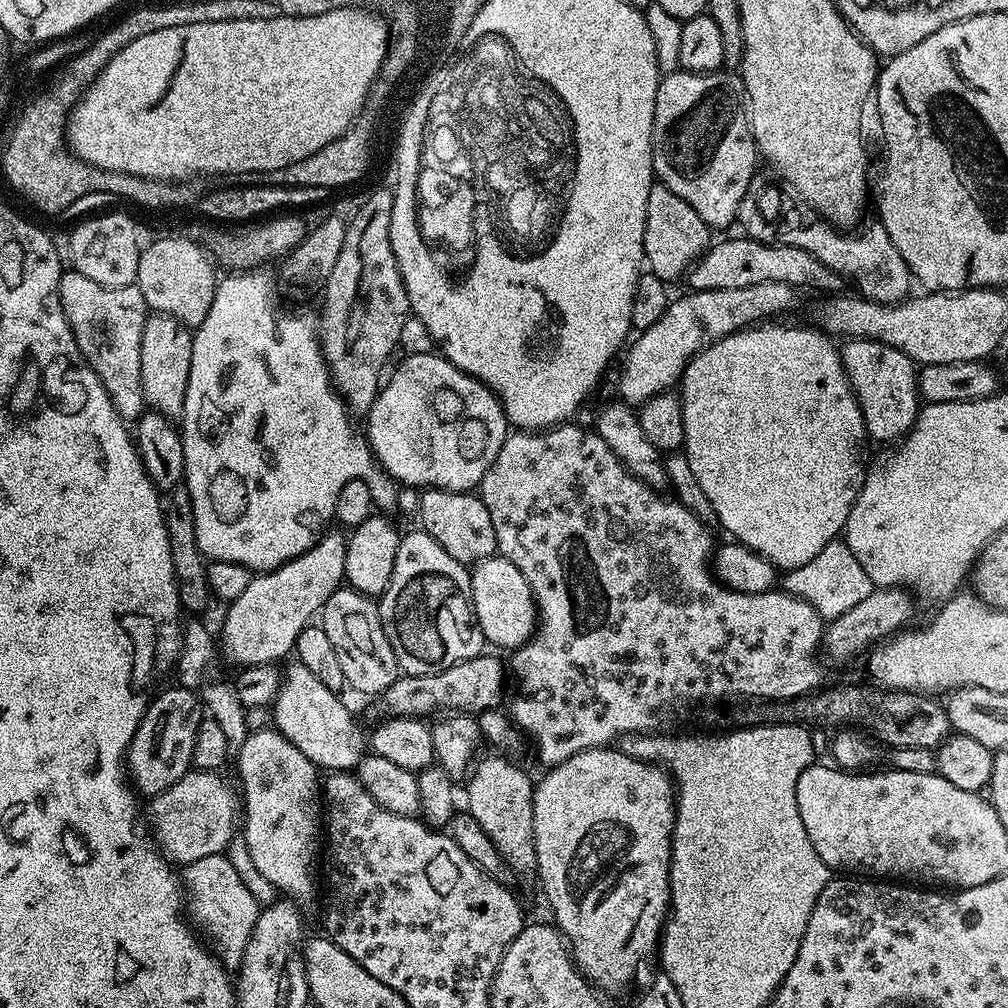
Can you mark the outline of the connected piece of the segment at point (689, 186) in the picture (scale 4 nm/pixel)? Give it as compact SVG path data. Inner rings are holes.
M677 70L667 73L661 79L658 86L658 94L654 98L654 122L652 123L652 170L655 179L659 183L664 184L670 190L674 190L674 194L678 194L678 198L682 198L682 202L690 202L690 206L694 206L694 210L698 210L698 218L702 218L702 222L706 222L709 229L728 228L736 220L736 215L740 212L740 207L744 204L744 199L748 196L748 187L752 184L752 175L756 172L756 164L758 165L758 153L756 143L752 137L752 128L748 124L748 105L744 94L744 82L739 75L732 70L721 70L718 72L686 72Z

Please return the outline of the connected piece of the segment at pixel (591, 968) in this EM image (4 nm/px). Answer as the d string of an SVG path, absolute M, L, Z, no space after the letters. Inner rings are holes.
M615 746L582 750L578 754L574 754L570 758L566 758L566 762L551 765L551 767L549 767L545 772L548 773L546 773L541 780L538 780L538 783L535 785L532 793L532 801L534 802L534 850L536 851L536 866L534 872L535 875L540 875L540 884L544 887L544 896L548 899L549 906L552 907L553 918L551 917L551 919L554 921L555 927L559 928L560 935L568 941L568 947L572 953L573 960L576 961L576 967L579 968L582 975L588 979L589 984L595 986L597 989L603 990L605 993L616 992L628 980L635 978L636 967L638 967L639 964L651 954L651 952L653 955L653 953L657 951L658 945L662 939L664 922L668 918L672 902L672 899L670 898L670 862L672 861L672 831L674 830L674 822L676 821L676 790L673 781L670 779L669 773L665 771L661 765L640 761L638 758L628 757L626 754L620 752Z

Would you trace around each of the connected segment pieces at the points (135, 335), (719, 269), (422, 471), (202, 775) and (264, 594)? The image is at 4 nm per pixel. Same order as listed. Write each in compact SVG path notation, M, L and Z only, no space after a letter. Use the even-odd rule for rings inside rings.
M68 270L60 277L60 301L62 310L69 318L74 318L77 325L88 323L90 327L100 330L98 348L102 353L94 359L95 370L123 420L139 420L146 411L142 394L140 335L150 315L149 306L142 298L142 290L135 283L121 288L107 288L81 273Z
M724 240L721 244L713 243L708 251L688 269L686 273L687 287L701 292L702 290L726 290L738 286L758 286L758 282L786 282L793 284L797 290L804 290L804 287L817 288L824 294L836 294L841 291L842 278L830 266L822 266L814 254L797 248L791 243L788 244L763 244L760 240Z
M435 351L405 355L403 359L392 377L383 381L372 409L366 413L368 445L397 485L417 490L441 488L447 492L472 492L486 470L490 470L494 458L498 458L498 450L502 450L502 442L510 431L499 398L481 380L458 370L458 366Z
M190 770L174 786L151 797L146 808L150 832L165 860L176 866L223 853L233 843L242 816L242 804L220 772Z
M328 532L319 537L298 558L280 564L272 572L253 575L250 586L227 605L224 625L218 632L218 648L232 664L237 666L273 664L296 646L298 634L317 619L324 603L345 583L345 537Z

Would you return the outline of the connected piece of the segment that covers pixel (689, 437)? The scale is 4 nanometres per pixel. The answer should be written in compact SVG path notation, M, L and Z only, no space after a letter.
M764 322L759 326L749 326L739 332L731 332L720 340L715 340L704 348L689 362L680 377L678 395L684 401L684 447L688 452L688 468L696 479L702 495L708 499L714 515L729 532L737 544L745 544L750 550L762 554L777 569L789 570L810 562L824 546L837 539L846 526L846 518L858 498L860 488L864 485L866 467L864 468L864 440L866 429L860 403L852 393L848 373L844 370L842 352L831 344L823 331L812 328L791 328L788 324Z

